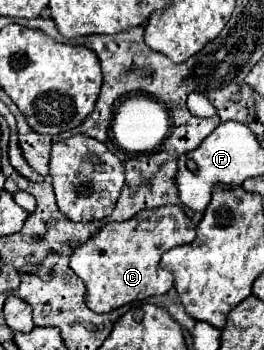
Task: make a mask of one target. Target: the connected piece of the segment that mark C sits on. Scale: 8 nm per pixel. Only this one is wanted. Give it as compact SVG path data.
M160 206L142 210L124 222L106 222L84 244L70 254L70 268L84 282L84 302L94 312L112 312L124 304L166 294L172 288L172 274L160 268L160 256L180 244L194 240L194 222L180 206Z

